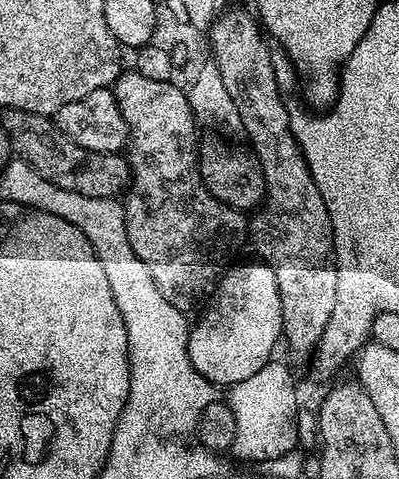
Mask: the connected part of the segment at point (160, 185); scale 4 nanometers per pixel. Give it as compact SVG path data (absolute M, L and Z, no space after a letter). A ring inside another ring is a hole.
M127 69L115 80L113 90L129 132L125 154L131 167L131 181L123 203L129 245L133 245L133 253L149 265L157 289L161 289L169 303L188 307L188 303L212 284L221 268L236 258L239 246L248 242L248 220L244 212L234 211L229 205L217 201L203 183L199 172L201 143L195 140L197 120L184 88L179 88L175 81L152 81L133 69Z

